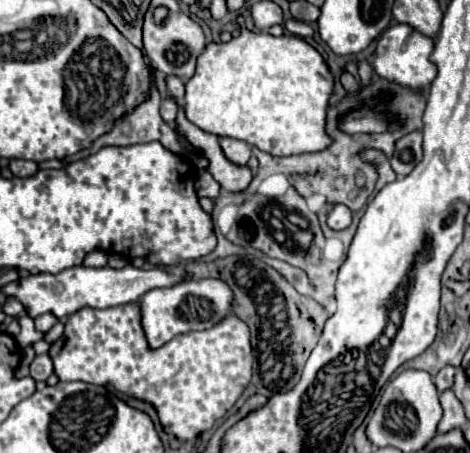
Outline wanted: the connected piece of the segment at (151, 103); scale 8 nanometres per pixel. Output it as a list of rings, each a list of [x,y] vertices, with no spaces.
[[[144,55],[144,61],[146,61],[146,67],[148,67],[148,71],[150,71],[150,79],[152,79],[152,85],[150,85],[150,89],[148,89],[148,99],[146,101],[142,101],[140,105],[136,105],[128,115],[124,115],[124,117],[120,117],[116,123],[114,123],[114,127],[108,131],[108,133],[104,133],[104,135],[100,135],[90,147],[86,147],[86,149],[82,149],[82,151],[78,151],[76,155],[72,155],[72,157],[66,157],[66,159],[62,159],[64,163],[70,163],[70,161],[76,161],[76,159],[82,159],[82,157],[88,157],[88,155],[92,155],[96,149],[100,149],[100,147],[104,147],[104,145],[134,145],[134,143],[148,143],[148,141],[160,141],[164,147],[168,147],[170,151],[174,151],[174,153],[178,153],[178,155],[184,155],[184,151],[182,151],[182,147],[178,145],[178,139],[176,139],[176,133],[174,133],[174,129],[170,127],[170,125],[166,125],[164,123],[164,119],[160,117],[160,93],[158,93],[158,89],[156,89],[156,85],[154,85],[154,73],[152,73],[152,63],[150,63],[150,59]]]

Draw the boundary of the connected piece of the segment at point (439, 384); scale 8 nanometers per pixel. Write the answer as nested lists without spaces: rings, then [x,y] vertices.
[[[444,367],[444,369],[440,369],[438,371],[438,375],[434,377],[434,385],[436,385],[436,389],[442,393],[442,391],[446,391],[446,389],[450,389],[452,387],[452,381],[454,381],[454,367]]]

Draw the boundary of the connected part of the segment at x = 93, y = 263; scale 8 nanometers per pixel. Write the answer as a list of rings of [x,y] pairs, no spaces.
[[[92,251],[86,259],[84,259],[84,265],[86,267],[106,267],[106,259],[108,255],[104,251]]]

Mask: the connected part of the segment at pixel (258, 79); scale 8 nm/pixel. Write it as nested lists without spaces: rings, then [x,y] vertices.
[[[242,29],[238,37],[232,37],[228,43],[210,41],[196,61],[196,71],[192,79],[186,79],[184,111],[186,117],[200,127],[202,131],[214,133],[220,139],[232,137],[246,141],[248,145],[258,147],[270,155],[298,155],[322,151],[330,145],[330,139],[324,131],[326,103],[332,95],[334,79],[322,59],[322,55],[296,35],[272,37],[270,33]]]

